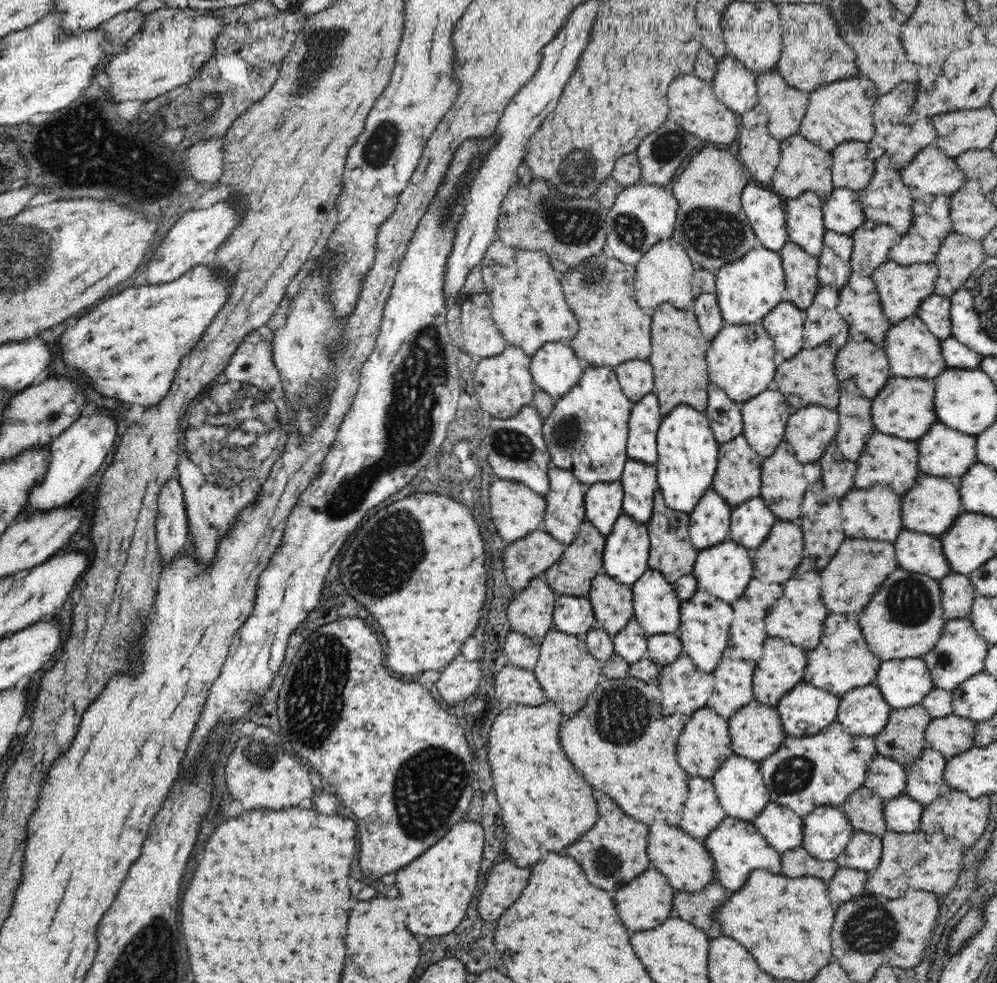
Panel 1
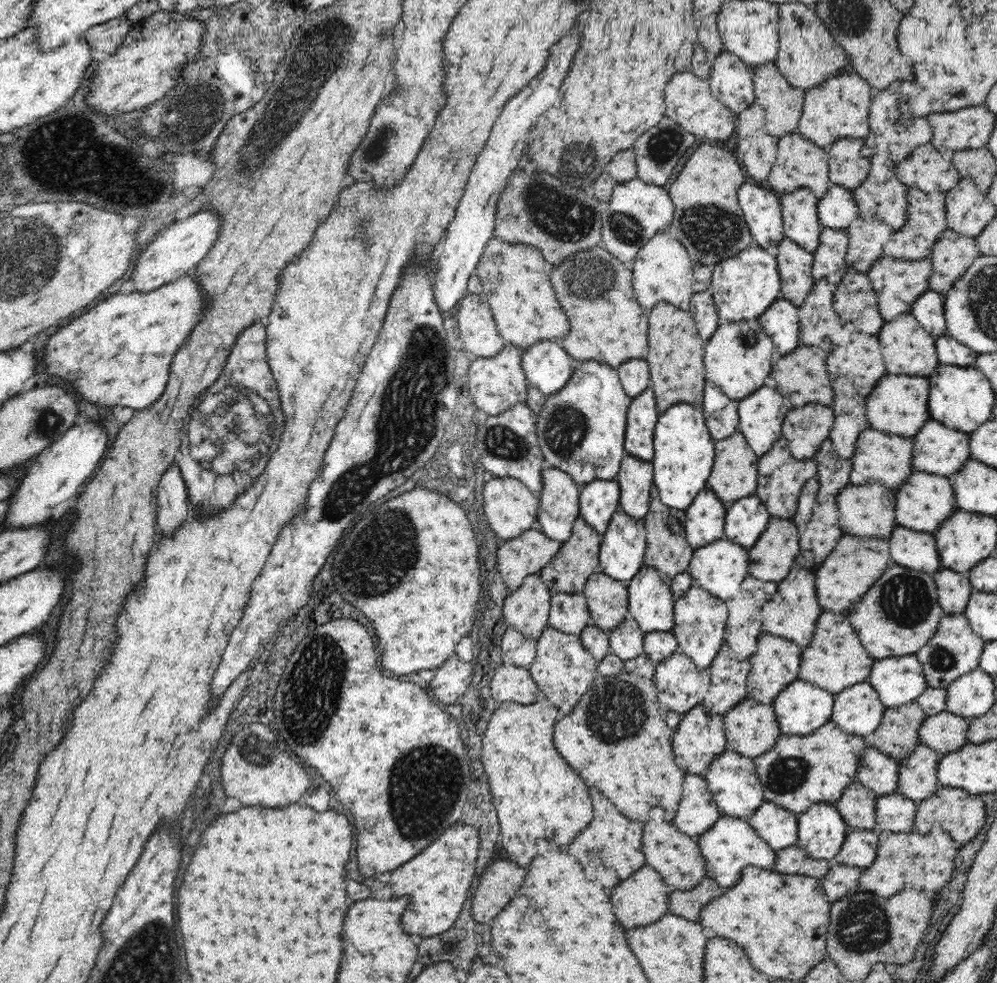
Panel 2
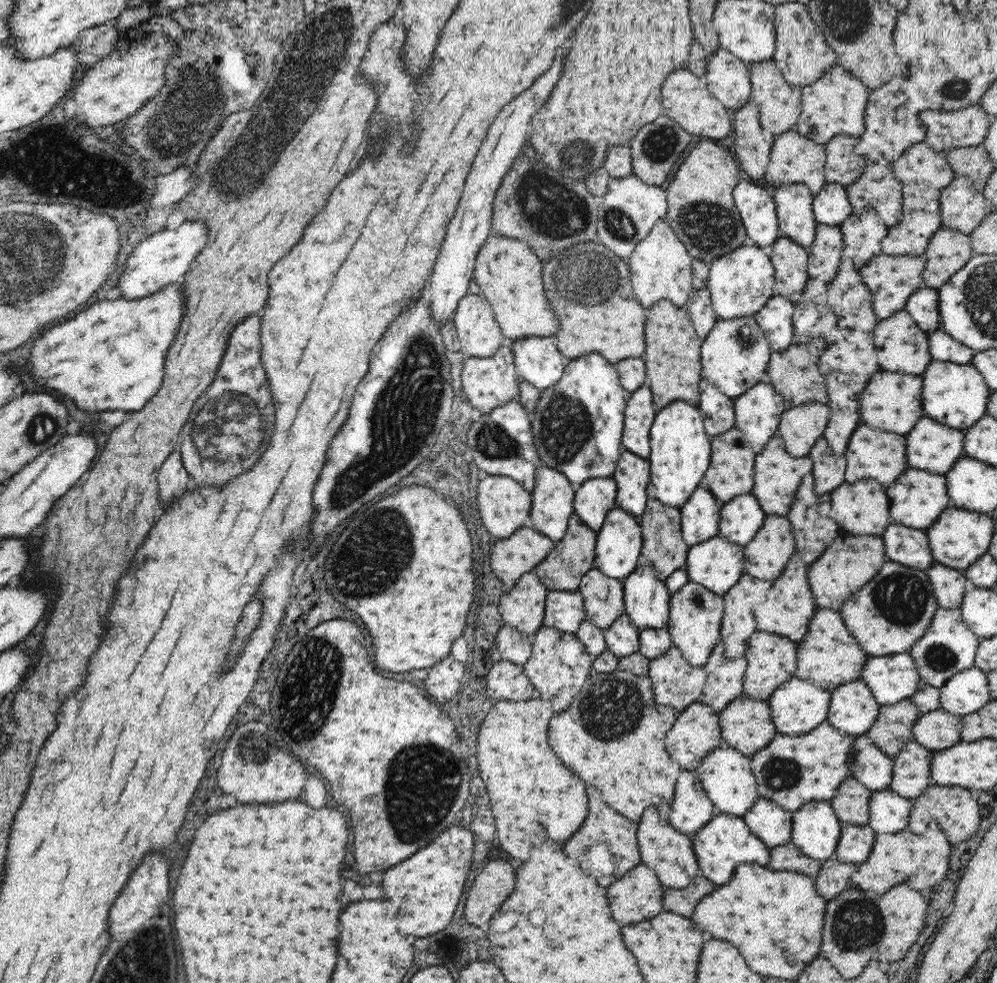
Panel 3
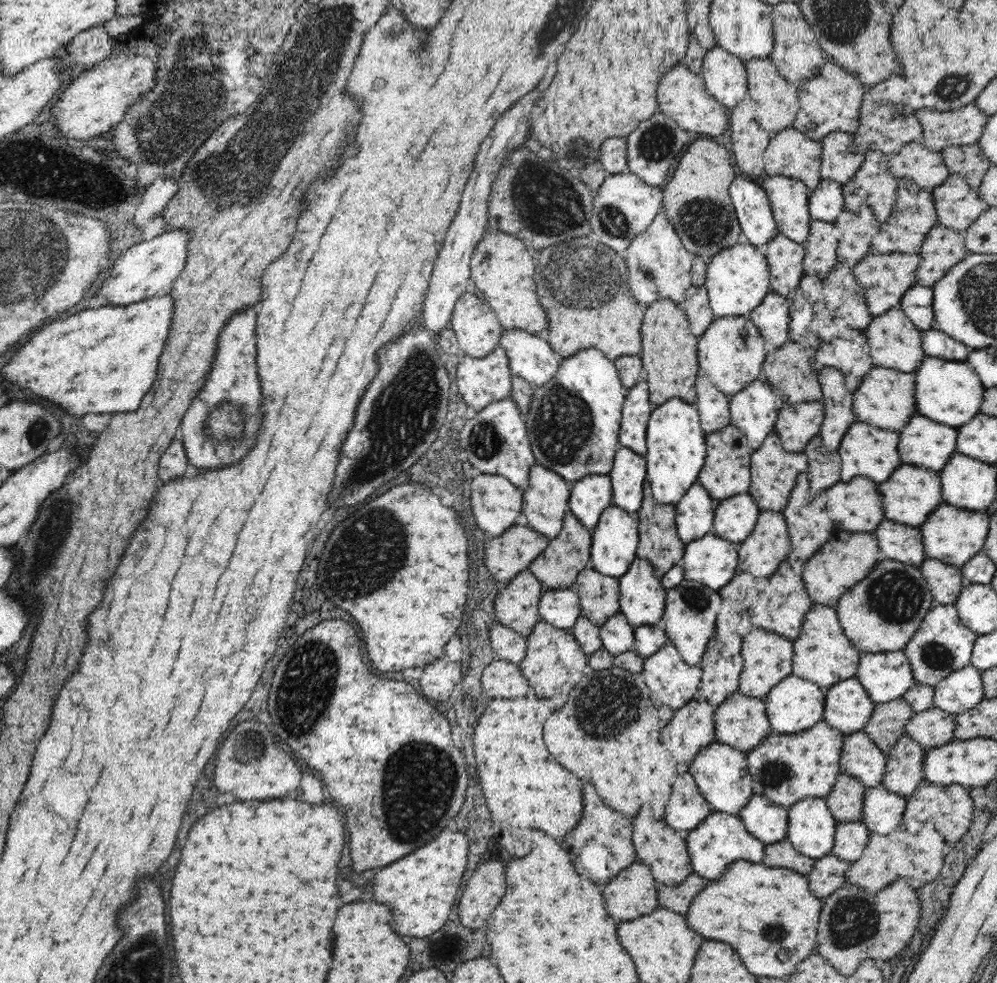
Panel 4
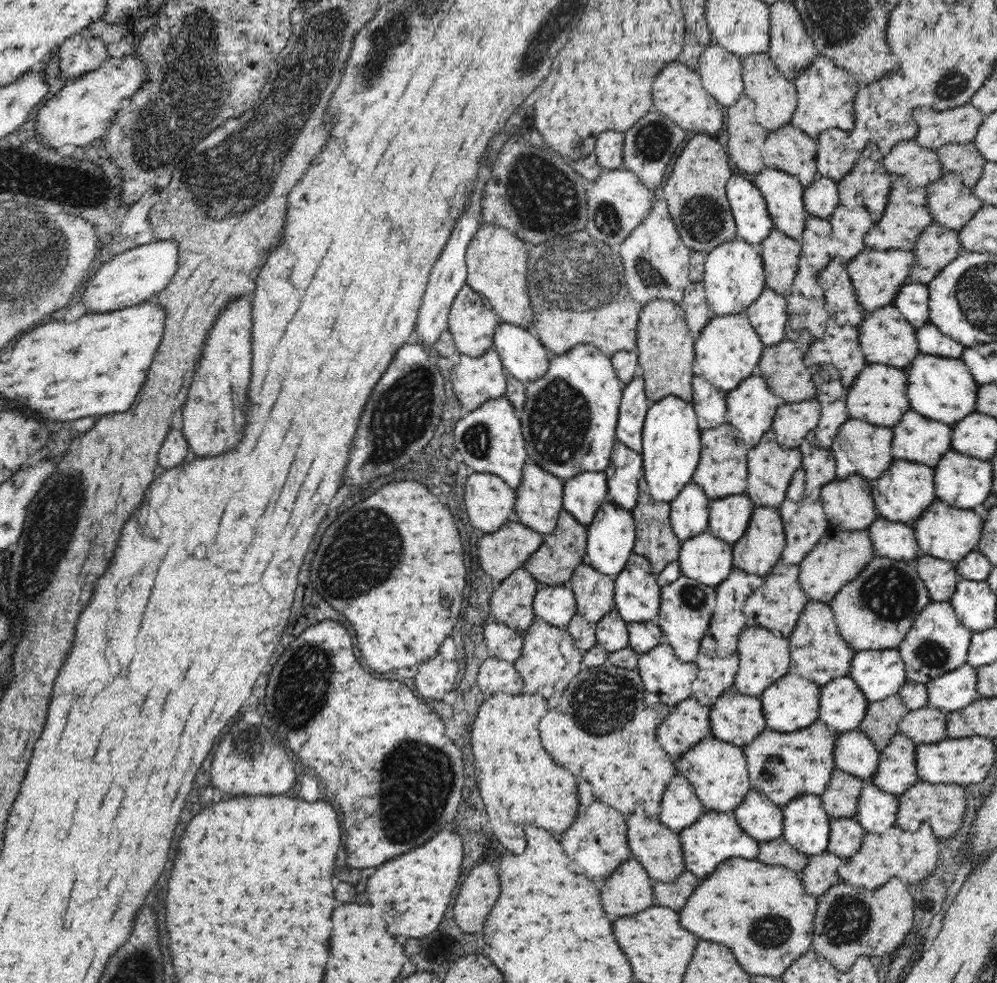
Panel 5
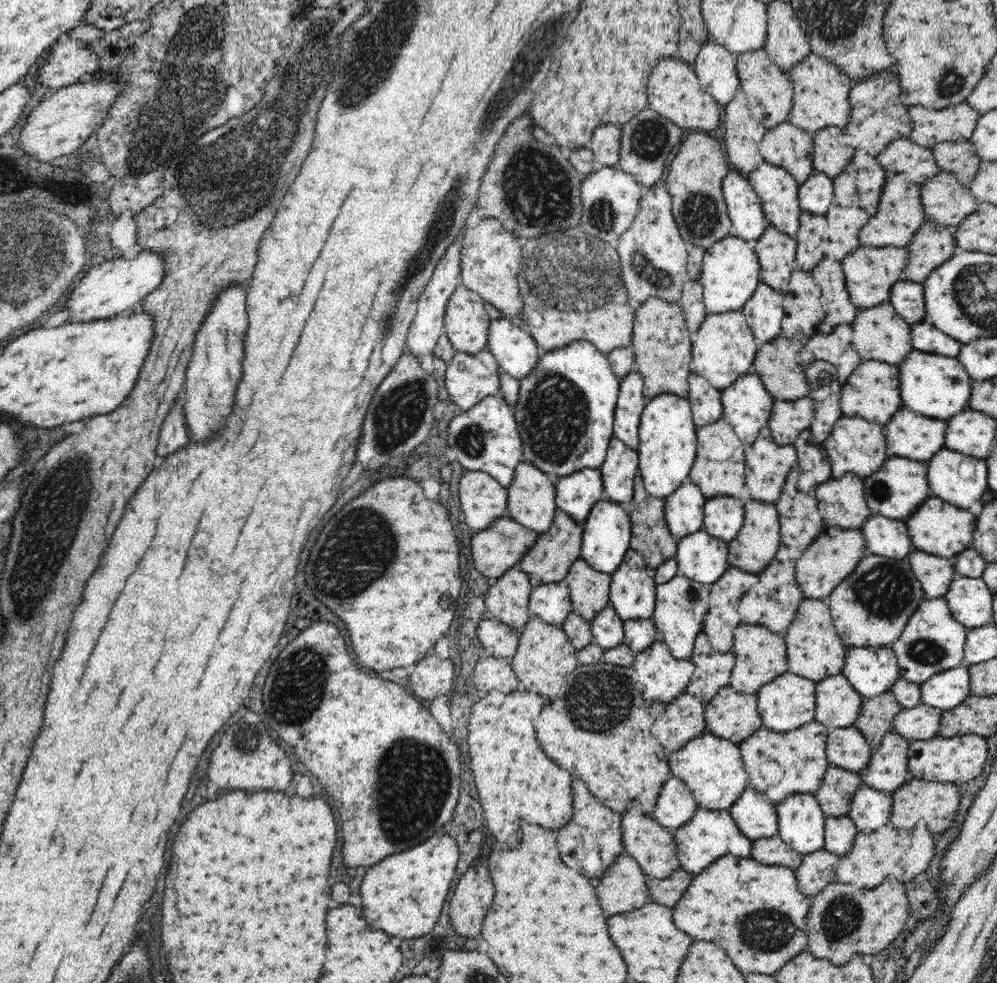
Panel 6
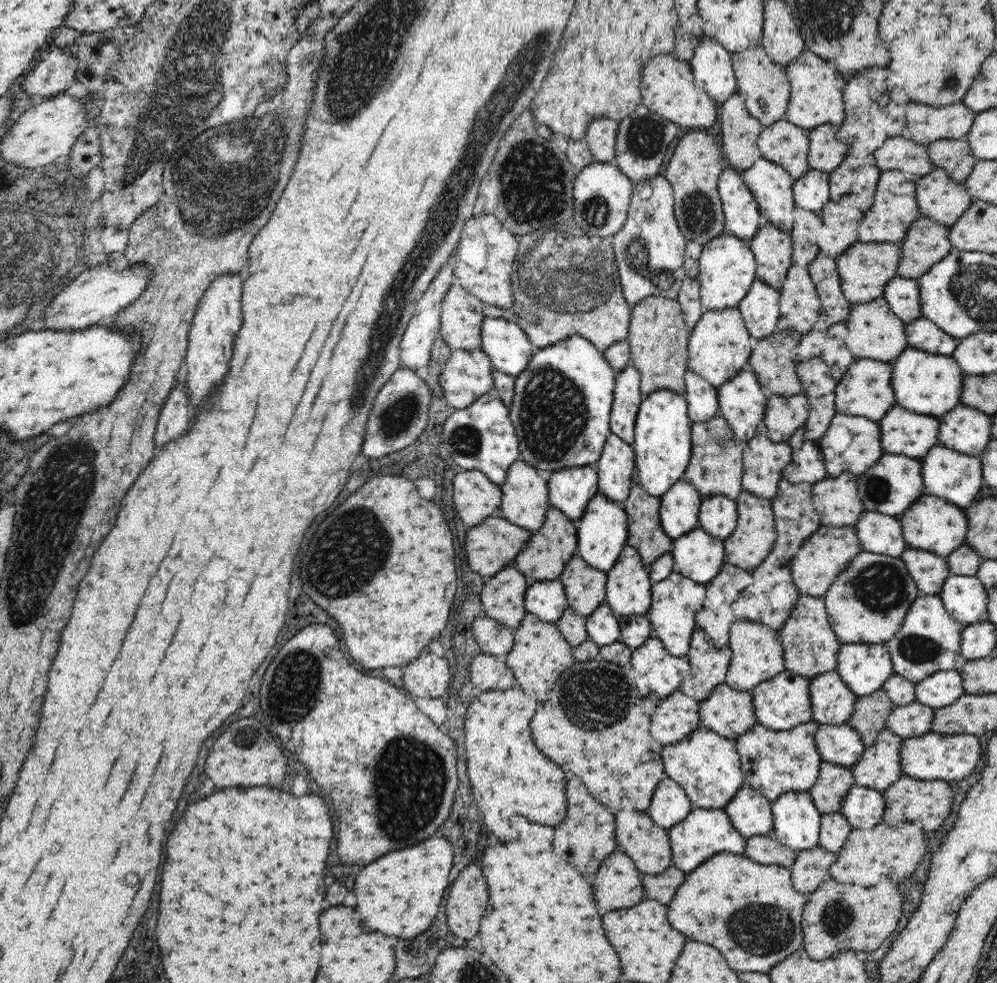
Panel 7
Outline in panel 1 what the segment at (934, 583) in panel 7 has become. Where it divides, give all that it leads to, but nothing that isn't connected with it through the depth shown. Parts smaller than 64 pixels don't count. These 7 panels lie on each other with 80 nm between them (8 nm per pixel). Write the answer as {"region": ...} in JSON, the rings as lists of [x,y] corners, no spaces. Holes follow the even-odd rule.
{"region":[[[952,572],[939,583],[944,616],[950,620],[968,619],[974,599],[978,596],[969,577]]]}

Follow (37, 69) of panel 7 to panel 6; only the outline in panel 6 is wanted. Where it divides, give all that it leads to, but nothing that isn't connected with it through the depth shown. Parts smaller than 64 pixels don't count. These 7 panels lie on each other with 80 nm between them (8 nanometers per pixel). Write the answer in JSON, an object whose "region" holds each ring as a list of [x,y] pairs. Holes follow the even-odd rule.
{"region":[[[69,33],[60,35],[49,51],[49,62],[41,68],[36,80],[42,86],[60,89],[79,82],[85,72],[94,72],[99,68],[99,54]]]}

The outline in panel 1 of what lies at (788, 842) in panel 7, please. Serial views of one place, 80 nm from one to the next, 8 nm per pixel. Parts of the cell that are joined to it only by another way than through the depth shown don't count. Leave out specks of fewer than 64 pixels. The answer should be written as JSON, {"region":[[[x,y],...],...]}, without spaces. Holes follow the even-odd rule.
{"region":[[[818,807],[803,817],[802,846],[820,860],[835,861],[844,852],[855,832],[841,809]]]}

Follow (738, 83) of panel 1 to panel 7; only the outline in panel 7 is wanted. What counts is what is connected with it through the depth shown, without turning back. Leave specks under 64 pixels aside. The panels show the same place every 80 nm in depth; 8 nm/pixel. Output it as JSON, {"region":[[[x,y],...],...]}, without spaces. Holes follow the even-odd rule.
{"region":[[[701,35],[696,39],[695,52],[689,65],[695,76],[695,83],[704,89],[712,97],[712,100],[726,102],[734,93],[738,92],[731,53],[713,38]]]}

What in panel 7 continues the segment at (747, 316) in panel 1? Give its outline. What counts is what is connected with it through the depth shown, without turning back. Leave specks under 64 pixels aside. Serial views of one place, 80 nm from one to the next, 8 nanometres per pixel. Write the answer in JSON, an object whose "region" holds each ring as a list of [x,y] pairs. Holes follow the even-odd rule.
{"region":[[[721,234],[703,246],[699,258],[698,277],[701,302],[705,310],[738,307],[757,280],[757,264],[751,249],[751,241],[734,235]]]}

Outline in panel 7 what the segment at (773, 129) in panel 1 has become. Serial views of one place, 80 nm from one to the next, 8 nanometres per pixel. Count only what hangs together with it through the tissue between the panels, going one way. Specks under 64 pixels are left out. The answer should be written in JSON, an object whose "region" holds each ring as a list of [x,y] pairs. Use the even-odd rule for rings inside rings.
{"region":[[[759,45],[731,53],[733,69],[738,91],[745,95],[745,106],[752,117],[759,120],[764,127],[785,118],[785,112],[791,97],[791,84],[782,65],[777,65]]]}

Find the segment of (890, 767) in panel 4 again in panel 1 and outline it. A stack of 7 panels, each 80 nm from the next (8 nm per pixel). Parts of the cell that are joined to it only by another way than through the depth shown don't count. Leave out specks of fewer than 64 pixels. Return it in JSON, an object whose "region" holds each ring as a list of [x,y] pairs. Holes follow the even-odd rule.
{"region":[[[932,748],[924,750],[920,760],[905,766],[906,794],[923,806],[934,802],[949,788],[943,777],[946,766],[948,766],[948,759],[941,752]]]}

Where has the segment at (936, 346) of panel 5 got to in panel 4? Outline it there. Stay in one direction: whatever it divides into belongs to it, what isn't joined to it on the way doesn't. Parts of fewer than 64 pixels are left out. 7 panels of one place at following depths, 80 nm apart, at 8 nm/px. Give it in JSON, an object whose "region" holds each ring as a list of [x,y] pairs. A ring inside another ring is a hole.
{"region":[[[940,330],[923,331],[921,337],[924,352],[928,357],[964,362],[972,351]]]}

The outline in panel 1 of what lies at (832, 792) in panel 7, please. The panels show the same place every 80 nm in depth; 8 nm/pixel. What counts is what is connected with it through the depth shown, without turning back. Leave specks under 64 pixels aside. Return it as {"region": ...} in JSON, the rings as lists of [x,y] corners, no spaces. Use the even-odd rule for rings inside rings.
{"region":[[[860,787],[854,791],[841,808],[856,832],[870,833],[878,838],[888,831],[884,818],[884,799],[871,788]]]}

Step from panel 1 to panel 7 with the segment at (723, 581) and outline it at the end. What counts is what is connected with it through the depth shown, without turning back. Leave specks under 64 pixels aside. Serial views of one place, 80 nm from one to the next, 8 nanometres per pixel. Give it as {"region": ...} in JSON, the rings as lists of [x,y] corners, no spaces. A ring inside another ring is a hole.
{"region":[[[701,528],[673,539],[673,572],[699,583],[709,583],[722,570],[725,548],[722,539]]]}

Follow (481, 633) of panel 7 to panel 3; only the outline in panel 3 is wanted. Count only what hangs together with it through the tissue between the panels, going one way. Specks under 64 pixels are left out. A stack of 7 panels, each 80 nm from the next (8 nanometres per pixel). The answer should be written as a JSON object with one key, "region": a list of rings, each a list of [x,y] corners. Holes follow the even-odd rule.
{"region":[[[505,625],[496,636],[496,646],[502,660],[524,666],[532,656],[532,641],[529,636],[522,636],[513,627]]]}

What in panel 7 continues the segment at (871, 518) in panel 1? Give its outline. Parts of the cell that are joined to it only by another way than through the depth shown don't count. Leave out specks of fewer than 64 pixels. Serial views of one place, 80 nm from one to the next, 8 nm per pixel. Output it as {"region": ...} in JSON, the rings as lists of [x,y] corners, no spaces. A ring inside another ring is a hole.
{"region":[[[843,472],[840,476],[828,476],[812,487],[812,502],[820,517],[822,525],[832,527],[854,527],[865,513],[863,500],[860,498],[857,484],[858,477],[851,472]]]}

